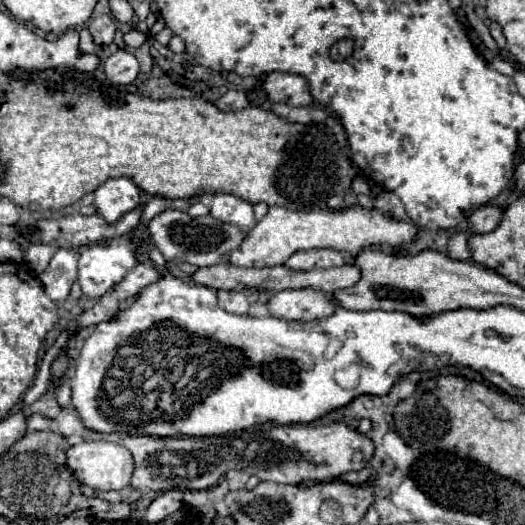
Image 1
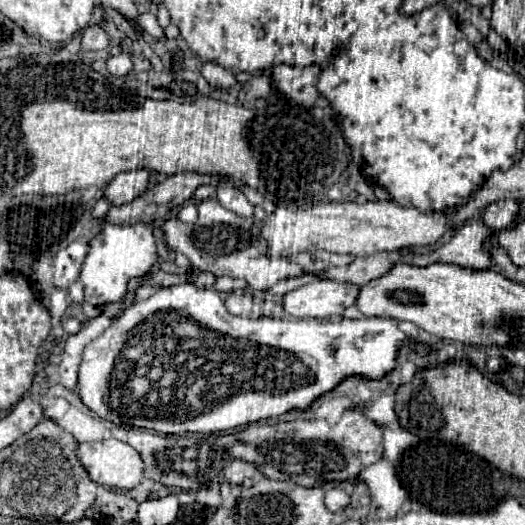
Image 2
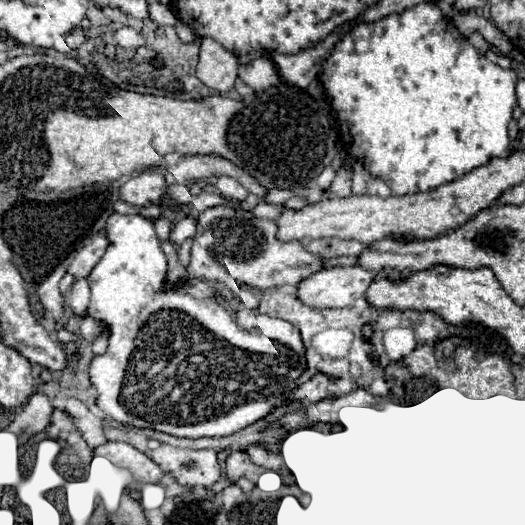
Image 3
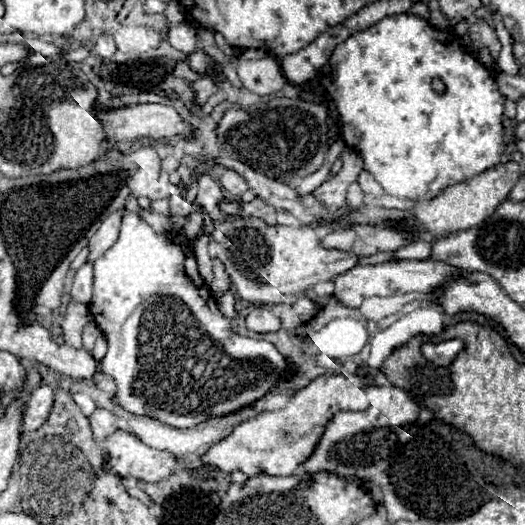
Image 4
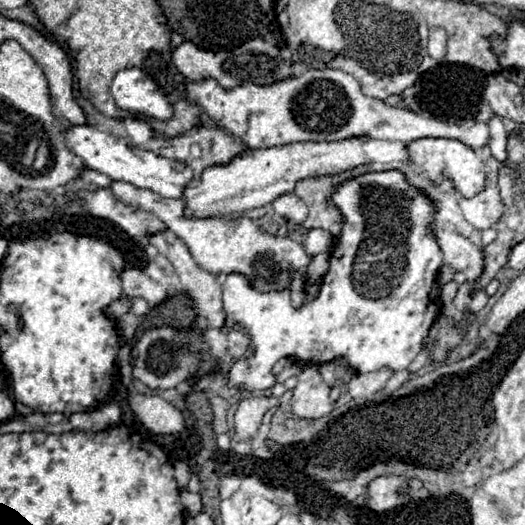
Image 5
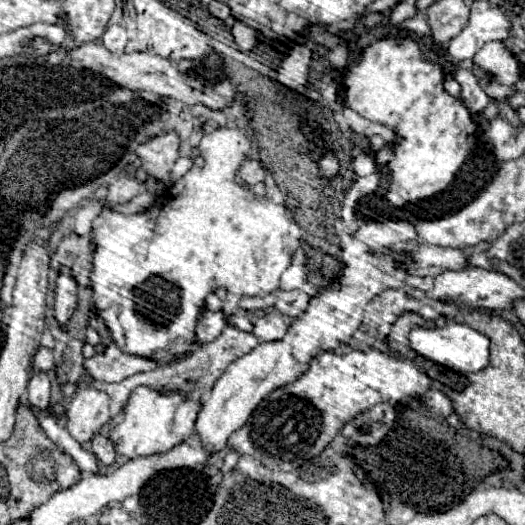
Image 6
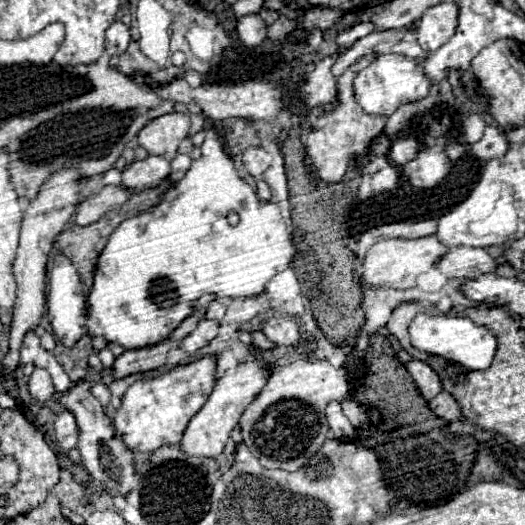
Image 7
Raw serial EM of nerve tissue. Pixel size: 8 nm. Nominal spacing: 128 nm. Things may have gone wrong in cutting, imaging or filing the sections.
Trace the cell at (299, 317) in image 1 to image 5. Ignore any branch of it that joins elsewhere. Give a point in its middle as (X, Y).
(118, 160)

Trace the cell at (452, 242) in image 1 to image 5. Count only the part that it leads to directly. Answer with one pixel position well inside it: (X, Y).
(9, 140)

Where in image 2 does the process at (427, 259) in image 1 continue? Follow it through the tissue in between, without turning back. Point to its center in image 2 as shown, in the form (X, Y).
(453, 303)

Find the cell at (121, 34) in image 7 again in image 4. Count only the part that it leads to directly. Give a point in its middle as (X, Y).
(105, 47)

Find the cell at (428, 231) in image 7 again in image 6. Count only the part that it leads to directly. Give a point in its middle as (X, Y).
(380, 234)

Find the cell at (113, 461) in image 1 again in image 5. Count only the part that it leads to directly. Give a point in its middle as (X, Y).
(451, 158)

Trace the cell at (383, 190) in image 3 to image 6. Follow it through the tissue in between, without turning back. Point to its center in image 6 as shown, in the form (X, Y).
(366, 185)

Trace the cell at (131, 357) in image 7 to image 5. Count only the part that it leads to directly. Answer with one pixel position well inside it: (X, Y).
(462, 254)

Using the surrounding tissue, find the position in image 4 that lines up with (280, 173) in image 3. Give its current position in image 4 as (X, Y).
(278, 176)

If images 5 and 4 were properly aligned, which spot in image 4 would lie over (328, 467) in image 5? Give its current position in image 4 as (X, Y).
(101, 108)

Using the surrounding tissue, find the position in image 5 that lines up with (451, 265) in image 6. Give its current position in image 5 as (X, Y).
(98, 171)

